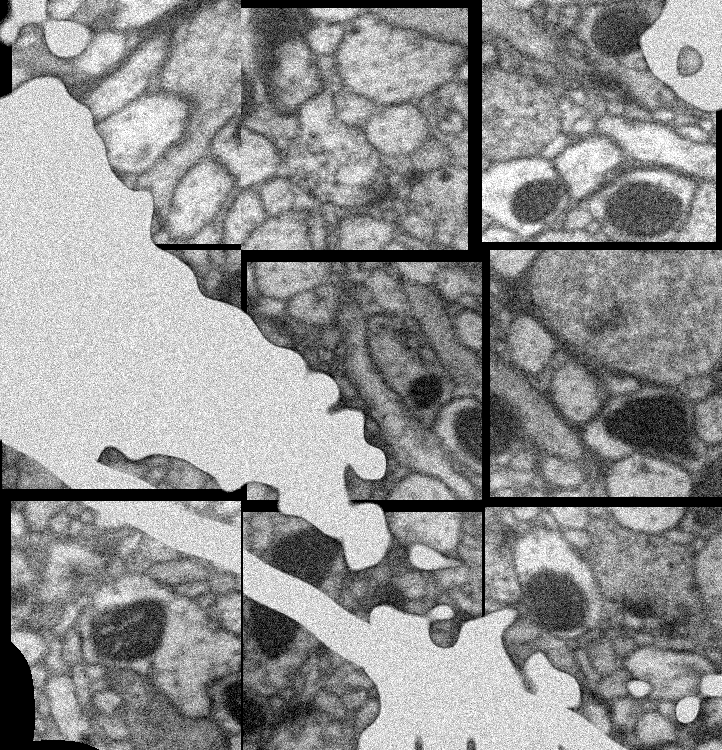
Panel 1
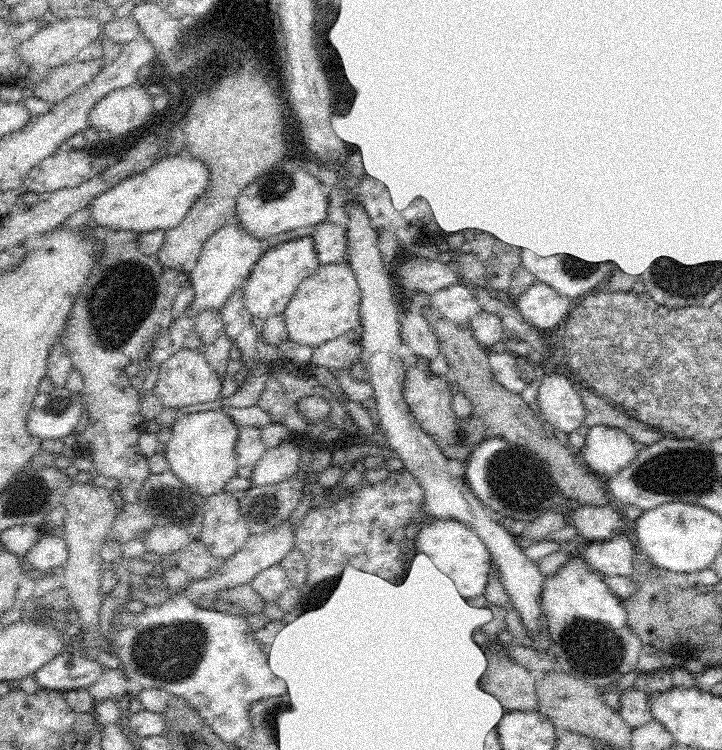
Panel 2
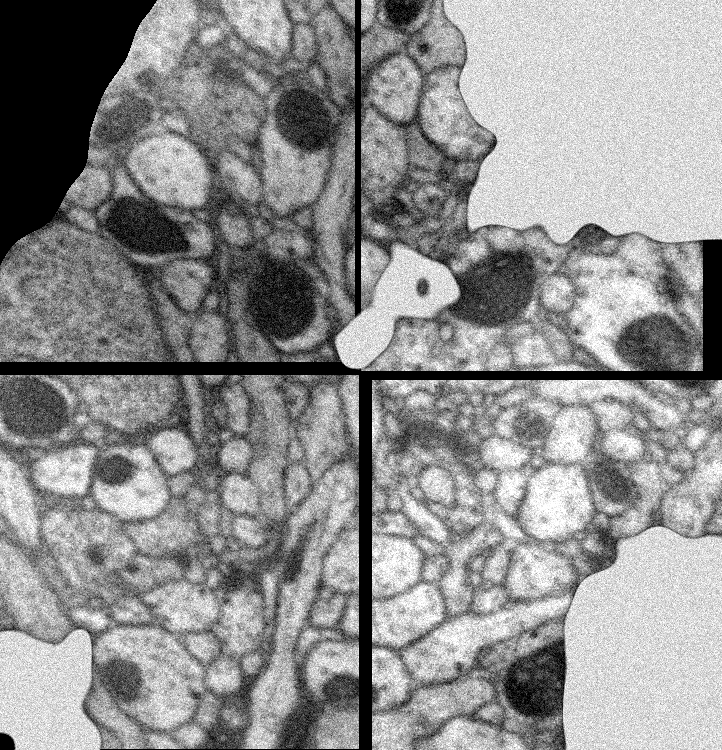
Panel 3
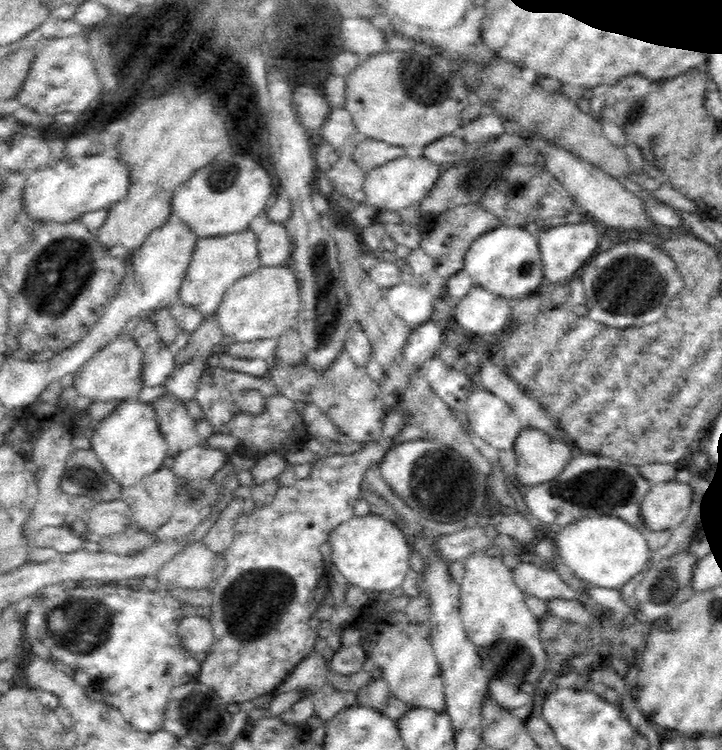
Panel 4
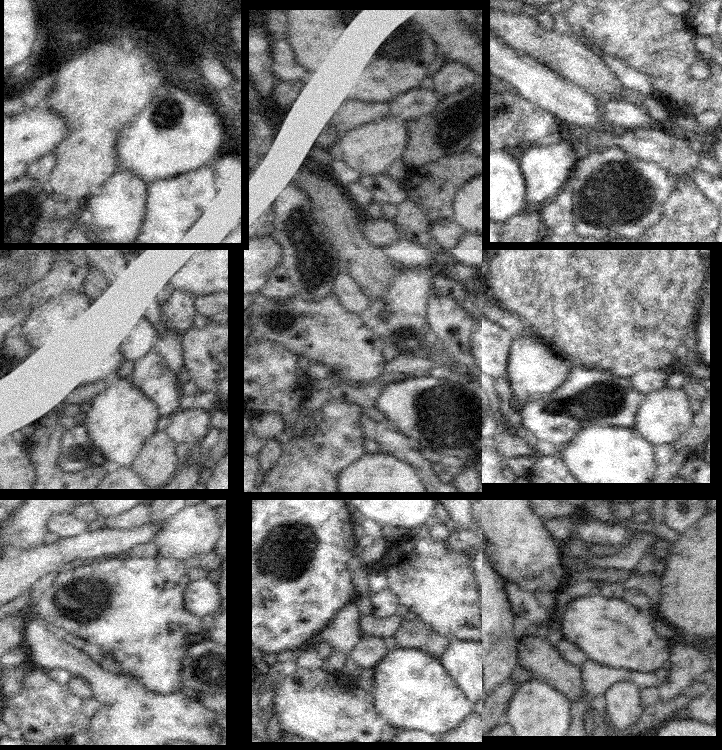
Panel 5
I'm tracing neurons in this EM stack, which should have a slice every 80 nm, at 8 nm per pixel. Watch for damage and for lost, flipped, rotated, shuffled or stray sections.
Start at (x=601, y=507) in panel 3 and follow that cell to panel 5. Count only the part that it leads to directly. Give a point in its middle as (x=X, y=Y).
(x=78, y=453)

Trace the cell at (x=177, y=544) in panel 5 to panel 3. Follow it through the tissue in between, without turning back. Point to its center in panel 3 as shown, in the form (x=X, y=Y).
(x=533, y=349)

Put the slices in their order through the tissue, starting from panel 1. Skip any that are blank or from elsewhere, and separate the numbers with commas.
1, 2, 3, 4, 5

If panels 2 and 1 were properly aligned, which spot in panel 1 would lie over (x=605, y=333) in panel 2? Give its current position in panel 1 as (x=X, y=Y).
(x=572, y=277)

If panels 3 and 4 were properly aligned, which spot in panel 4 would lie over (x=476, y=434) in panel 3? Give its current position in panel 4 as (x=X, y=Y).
(x=236, y=461)

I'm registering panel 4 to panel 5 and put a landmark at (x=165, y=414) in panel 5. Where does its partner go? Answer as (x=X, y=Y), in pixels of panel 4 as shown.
(x=171, y=452)

